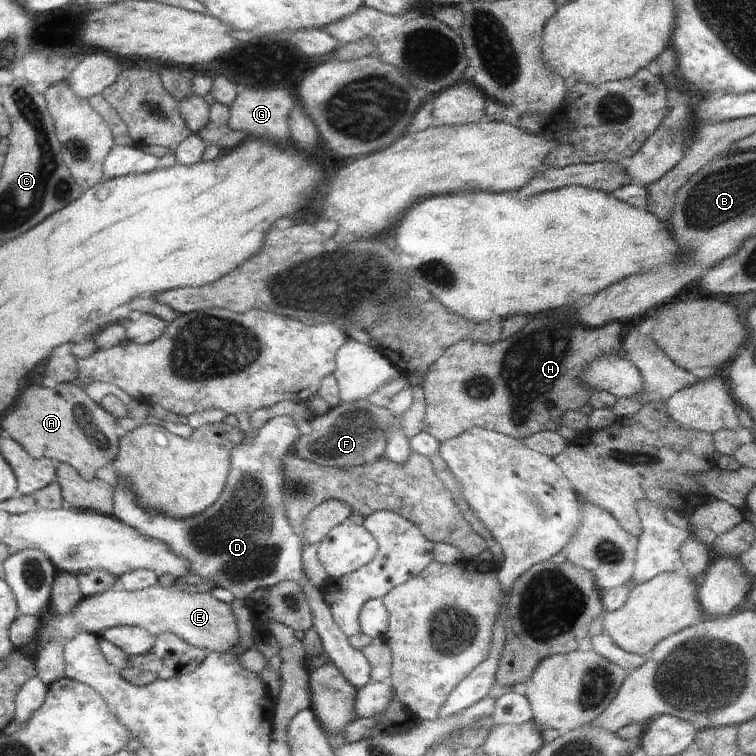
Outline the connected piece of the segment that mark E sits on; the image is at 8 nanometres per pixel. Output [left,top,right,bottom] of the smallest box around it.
[38,584,239,651]

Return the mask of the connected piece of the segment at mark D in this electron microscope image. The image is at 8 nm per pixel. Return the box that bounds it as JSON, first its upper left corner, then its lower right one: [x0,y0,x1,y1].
[112,415,371,690]

